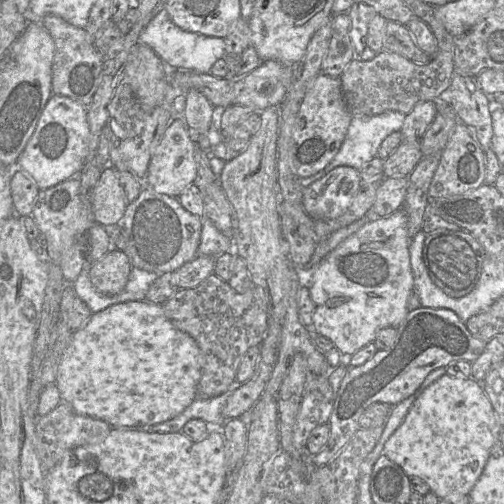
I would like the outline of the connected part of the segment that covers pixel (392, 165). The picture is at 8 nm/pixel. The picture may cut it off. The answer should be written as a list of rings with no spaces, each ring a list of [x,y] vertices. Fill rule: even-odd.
[[[402,142],[384,160],[384,178],[408,177],[423,157],[420,142]]]

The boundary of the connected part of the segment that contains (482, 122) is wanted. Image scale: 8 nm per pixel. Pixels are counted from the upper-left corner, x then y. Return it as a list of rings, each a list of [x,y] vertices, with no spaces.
[[[454,74],[448,89],[441,93],[438,111],[441,106],[450,105],[459,122],[469,127],[486,151],[491,148],[493,126],[491,111],[494,107],[491,97],[486,95],[475,76]]]

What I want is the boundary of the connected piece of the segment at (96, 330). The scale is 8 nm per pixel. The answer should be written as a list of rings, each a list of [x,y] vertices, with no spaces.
[[[133,300],[114,304],[100,312],[93,313],[82,328],[73,331],[70,344],[59,364],[55,384],[60,392],[62,402],[68,403],[78,414],[103,420],[112,428],[150,426],[174,418],[196,399],[196,389],[201,376],[201,366],[202,355],[196,341],[190,335],[177,329],[172,324],[167,318],[161,304],[147,300]]]

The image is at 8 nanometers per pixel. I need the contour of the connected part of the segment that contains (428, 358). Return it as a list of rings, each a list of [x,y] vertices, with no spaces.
[[[418,307],[410,311],[396,327],[393,345],[386,350],[377,350],[364,364],[348,367],[335,395],[328,424],[330,435],[327,444],[313,462],[321,467],[334,459],[360,429],[359,418],[372,403],[395,406],[415,393],[424,379],[433,370],[447,367],[450,363],[465,360],[475,361],[484,351],[487,341],[473,336],[455,312],[446,308]]]

